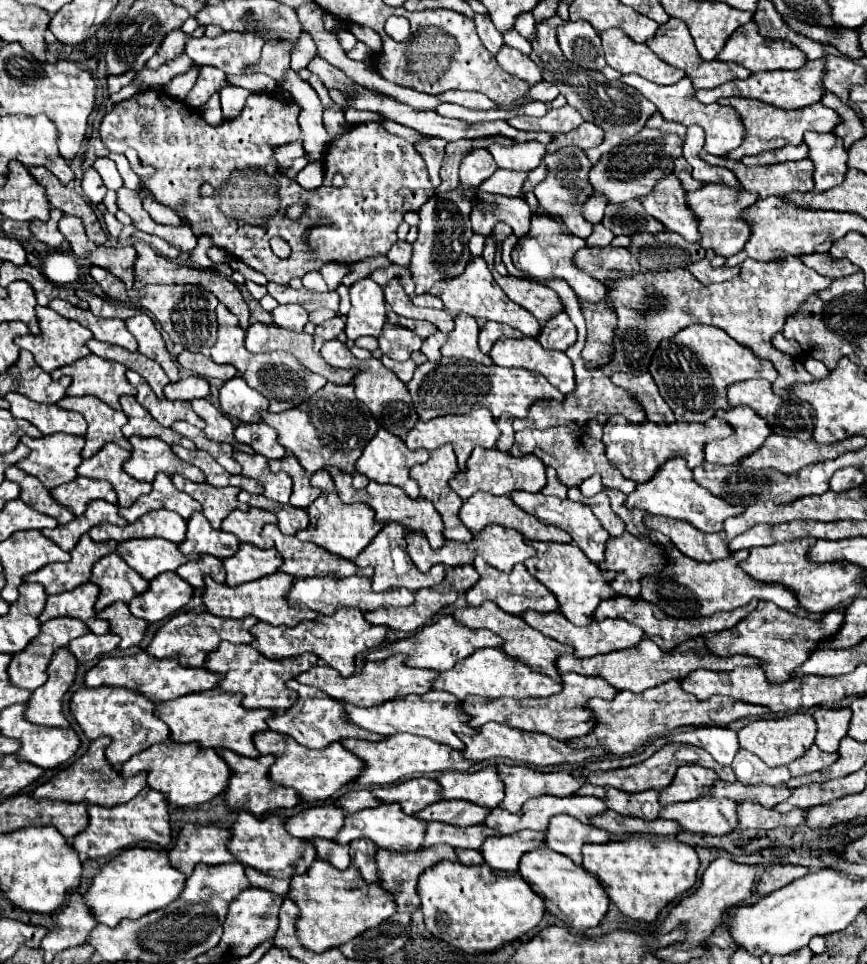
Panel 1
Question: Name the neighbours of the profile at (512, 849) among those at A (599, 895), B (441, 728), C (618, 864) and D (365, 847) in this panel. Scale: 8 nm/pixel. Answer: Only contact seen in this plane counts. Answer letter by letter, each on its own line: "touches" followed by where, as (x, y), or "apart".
A: touches (527, 852)
B: apart
C: apart
D: apart

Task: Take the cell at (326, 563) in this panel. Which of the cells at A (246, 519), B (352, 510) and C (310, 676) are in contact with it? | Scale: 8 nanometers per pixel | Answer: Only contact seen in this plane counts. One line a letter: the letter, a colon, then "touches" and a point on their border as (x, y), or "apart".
A: touches (268, 537)
B: touches (330, 551)
C: apart

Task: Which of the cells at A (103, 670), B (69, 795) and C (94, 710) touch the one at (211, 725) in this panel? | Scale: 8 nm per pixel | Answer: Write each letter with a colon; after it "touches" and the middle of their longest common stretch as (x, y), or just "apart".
A: touches (187, 693)
B: apart
C: touches (162, 720)

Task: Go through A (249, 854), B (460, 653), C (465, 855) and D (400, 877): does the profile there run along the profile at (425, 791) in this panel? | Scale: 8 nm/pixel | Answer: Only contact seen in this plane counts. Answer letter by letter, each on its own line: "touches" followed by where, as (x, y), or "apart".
A: apart
B: apart
C: apart
D: apart

